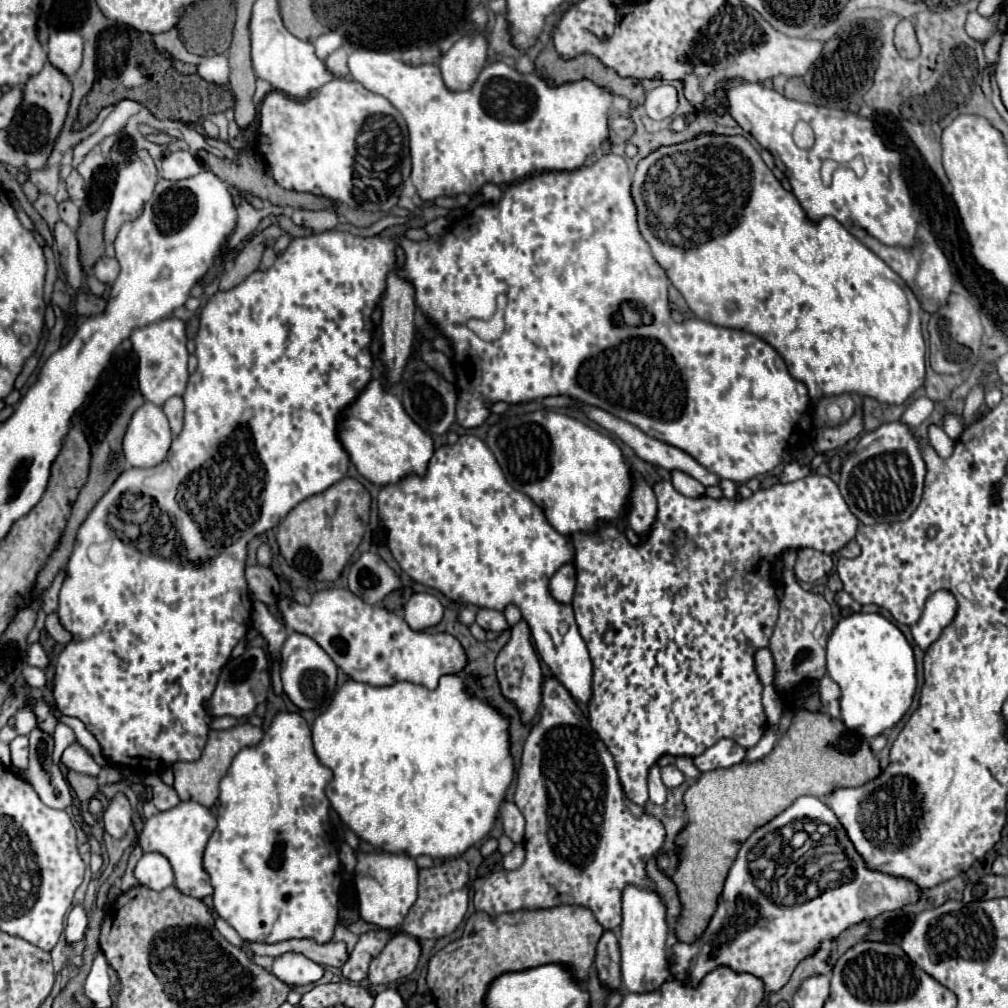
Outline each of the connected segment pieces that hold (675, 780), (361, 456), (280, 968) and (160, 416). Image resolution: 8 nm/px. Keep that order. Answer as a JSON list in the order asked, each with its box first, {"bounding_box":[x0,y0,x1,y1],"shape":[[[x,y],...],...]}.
[{"bounding_box":[661,765,685,787],"shape":[[[667,765],[667,767],[661,767],[661,779],[667,787],[679,787],[685,779],[683,779],[683,773],[675,767],[675,765]]]},{"bounding_box":[337,377,433,485],"shape":[[[373,377],[359,397],[343,409],[337,433],[357,471],[377,485],[397,483],[401,477],[411,473],[423,475],[433,455],[431,437],[419,429],[411,417],[407,417],[401,401],[393,393],[383,393],[383,385],[379,385],[377,377]]]},{"bounding_box":[271,953,323,985],"shape":[[[283,953],[273,959],[271,973],[289,985],[307,985],[323,977],[323,967],[301,953]]]},{"bounding_box":[123,403,171,467],"shape":[[[143,403],[131,417],[131,425],[123,437],[123,453],[131,467],[155,467],[165,461],[171,447],[171,429],[161,407],[153,403]]]}]

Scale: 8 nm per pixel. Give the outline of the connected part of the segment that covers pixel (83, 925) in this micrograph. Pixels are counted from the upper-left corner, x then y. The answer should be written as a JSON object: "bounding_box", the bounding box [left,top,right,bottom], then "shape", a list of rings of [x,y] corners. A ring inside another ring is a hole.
{"bounding_box":[65,905,87,943],"shape":[[[75,905],[69,915],[67,915],[67,925],[65,925],[65,937],[69,943],[79,941],[87,929],[87,913],[83,905]]]}

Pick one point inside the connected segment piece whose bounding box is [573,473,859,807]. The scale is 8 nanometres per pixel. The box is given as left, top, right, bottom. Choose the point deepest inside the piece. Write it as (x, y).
(672, 625)

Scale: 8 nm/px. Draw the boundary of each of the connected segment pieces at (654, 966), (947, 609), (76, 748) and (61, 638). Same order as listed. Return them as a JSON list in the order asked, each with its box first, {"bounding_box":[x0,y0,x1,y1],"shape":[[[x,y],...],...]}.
[{"bounding_box":[617,885,669,991],"shape":[[[627,885],[623,889],[623,923],[619,925],[617,937],[621,947],[621,979],[627,991],[655,991],[659,989],[669,977],[667,971],[667,907],[661,895],[655,889]]]},{"bounding_box":[911,591,955,651],"shape":[[[937,591],[929,597],[923,617],[915,627],[911,627],[915,643],[925,651],[939,635],[941,631],[953,621],[955,617],[955,597],[949,591]]]},{"bounding_box":[61,741,101,775],"shape":[[[73,741],[61,755],[61,761],[63,765],[67,765],[69,769],[73,771],[79,771],[79,773],[87,773],[87,775],[97,775],[100,773],[101,768],[93,759],[93,755],[79,743],[79,741]]]},{"bounding_box":[45,613,73,645],"shape":[[[55,613],[47,615],[45,627],[47,627],[47,631],[51,633],[51,637],[53,637],[57,643],[63,643],[63,645],[65,645],[65,643],[69,643],[69,641],[73,639],[73,635],[67,633],[67,629],[63,629],[63,625],[59,623],[59,617],[57,617]]]}]

